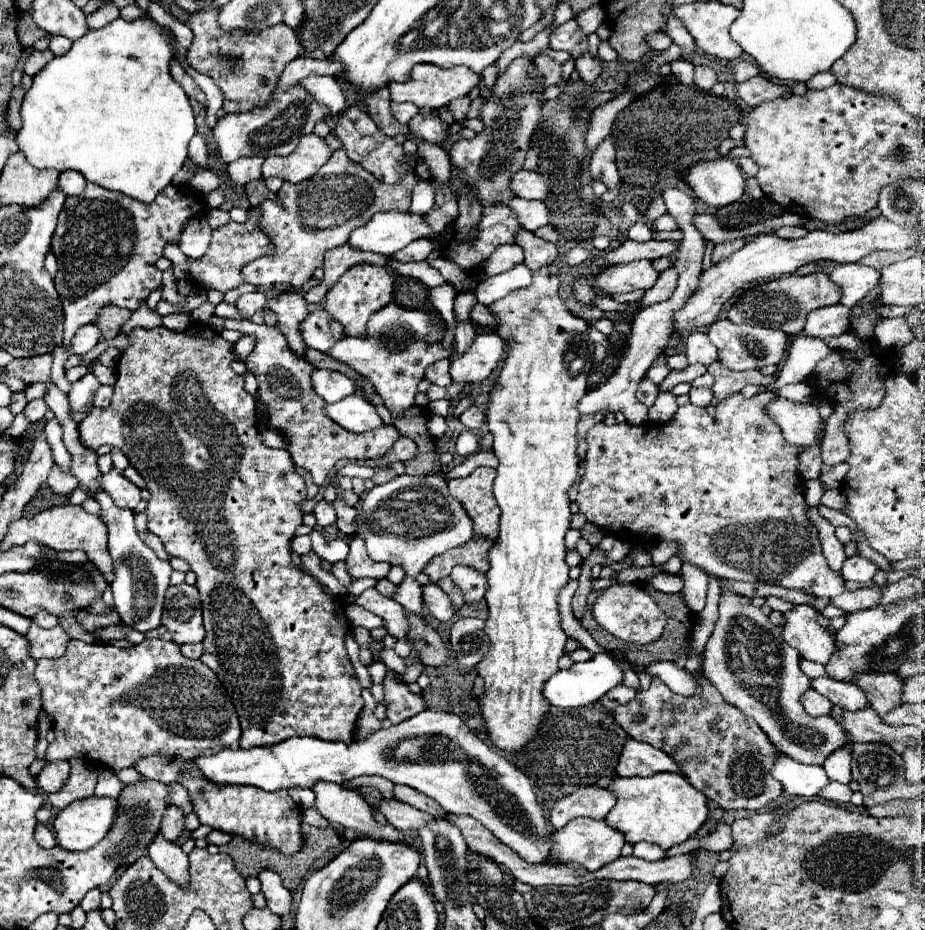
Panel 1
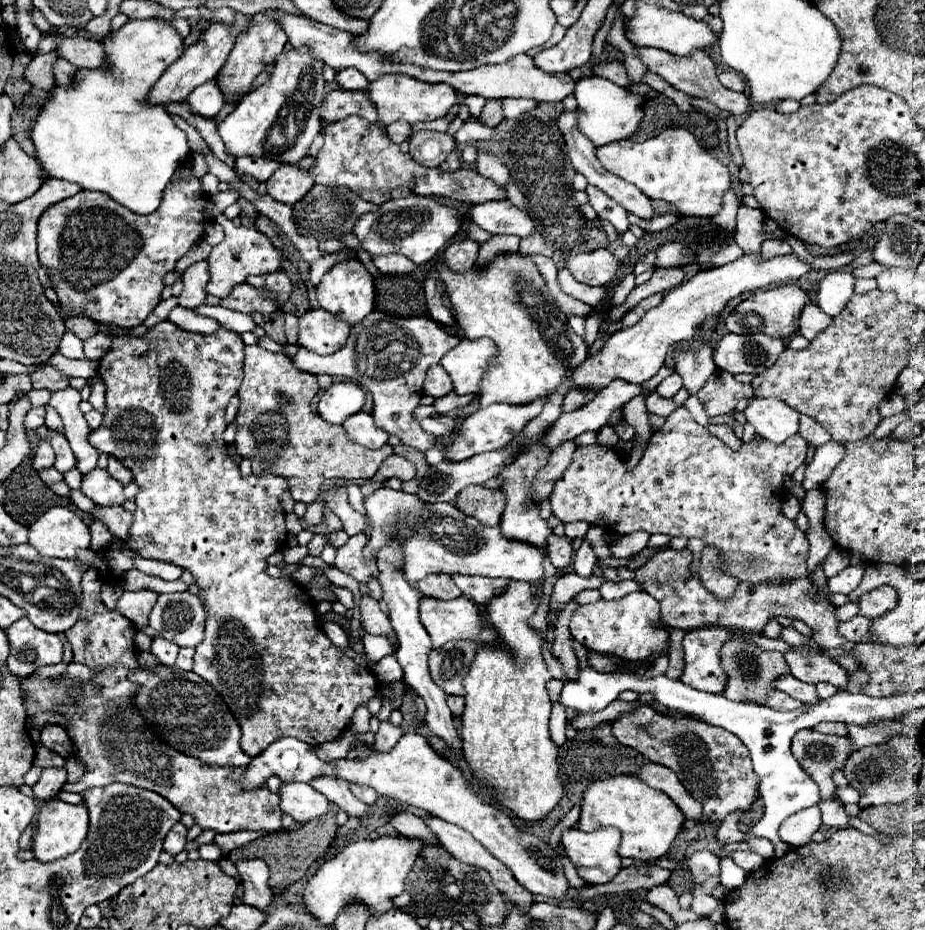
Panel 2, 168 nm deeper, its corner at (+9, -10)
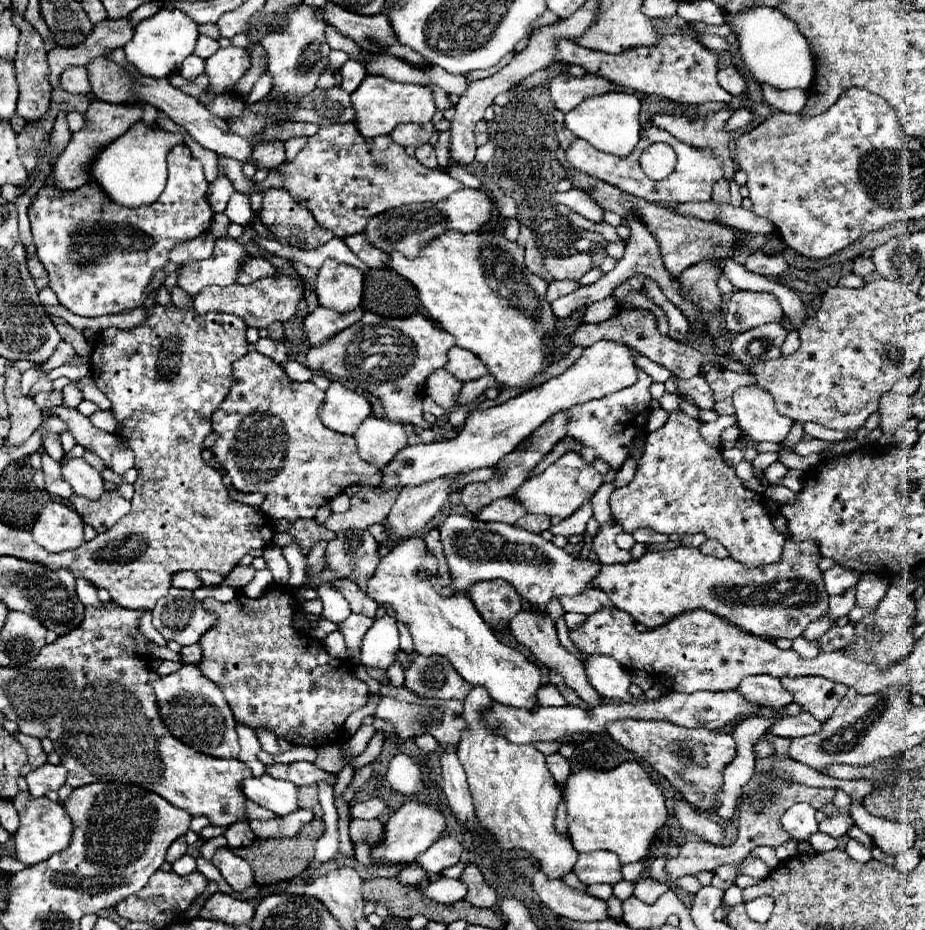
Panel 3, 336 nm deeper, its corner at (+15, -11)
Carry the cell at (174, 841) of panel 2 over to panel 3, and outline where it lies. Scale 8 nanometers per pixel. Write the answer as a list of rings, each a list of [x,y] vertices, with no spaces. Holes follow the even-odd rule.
[[[181,836],[181,838],[177,838],[177,840],[169,846],[169,850],[167,850],[167,862],[175,862],[175,860],[181,858],[185,852],[187,852],[187,842],[185,842],[185,836]]]

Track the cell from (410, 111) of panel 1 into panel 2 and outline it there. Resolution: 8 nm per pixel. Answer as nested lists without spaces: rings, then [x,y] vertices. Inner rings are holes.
[[[395,121],[395,123],[391,123],[385,131],[387,131],[389,139],[391,139],[393,143],[397,143],[397,145],[401,145],[403,141],[407,141],[407,139],[413,135],[411,125],[409,125],[409,123],[403,123],[403,121]]]

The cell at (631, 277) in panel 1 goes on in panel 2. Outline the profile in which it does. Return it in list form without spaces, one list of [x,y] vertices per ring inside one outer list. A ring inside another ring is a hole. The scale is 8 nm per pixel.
[[[567,269],[559,271],[559,287],[563,293],[567,293],[567,295],[571,295],[571,297],[575,297],[575,299],[579,299],[591,307],[603,303],[609,297],[605,287],[591,287],[591,285],[579,283],[571,277],[571,273]]]

